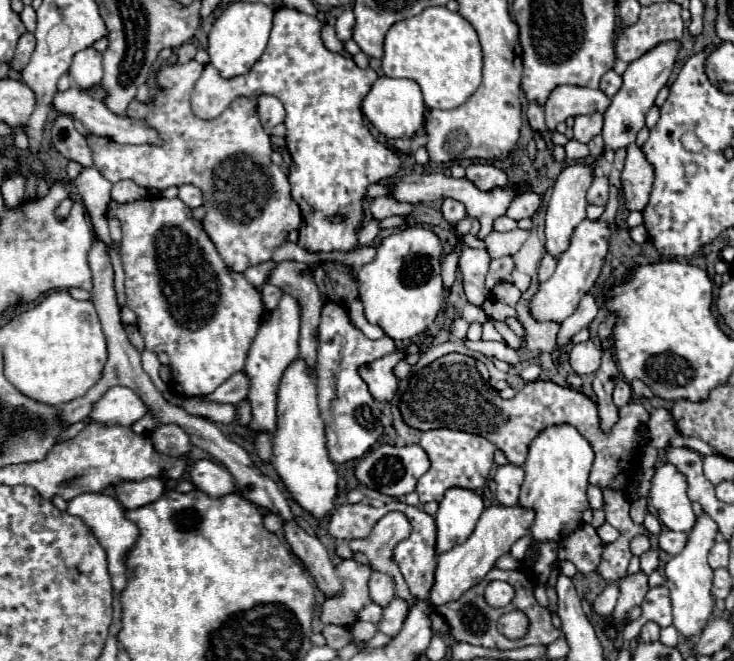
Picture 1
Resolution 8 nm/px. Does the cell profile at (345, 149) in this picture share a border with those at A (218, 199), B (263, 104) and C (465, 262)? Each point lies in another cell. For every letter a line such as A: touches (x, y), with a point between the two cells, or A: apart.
A: touches (192, 108)
B: touches (279, 100)
C: apart

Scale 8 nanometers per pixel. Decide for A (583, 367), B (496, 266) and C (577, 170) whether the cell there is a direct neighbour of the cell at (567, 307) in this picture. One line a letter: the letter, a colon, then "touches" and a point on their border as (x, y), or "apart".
A: apart
B: apart
C: touches (570, 237)

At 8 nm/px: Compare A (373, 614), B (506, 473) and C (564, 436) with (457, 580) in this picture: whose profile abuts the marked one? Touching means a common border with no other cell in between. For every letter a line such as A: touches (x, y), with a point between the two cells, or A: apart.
A: apart
B: touches (505, 505)
C: touches (534, 514)

